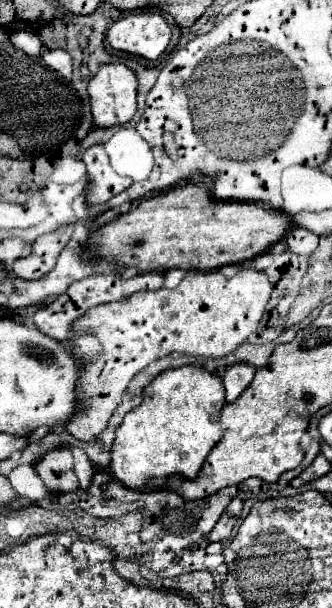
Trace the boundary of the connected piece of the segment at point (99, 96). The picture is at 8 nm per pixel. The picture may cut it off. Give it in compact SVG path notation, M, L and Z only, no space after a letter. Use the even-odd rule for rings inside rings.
M108 63L98 69L88 85L96 127L128 123L136 113L138 77L124 63Z

